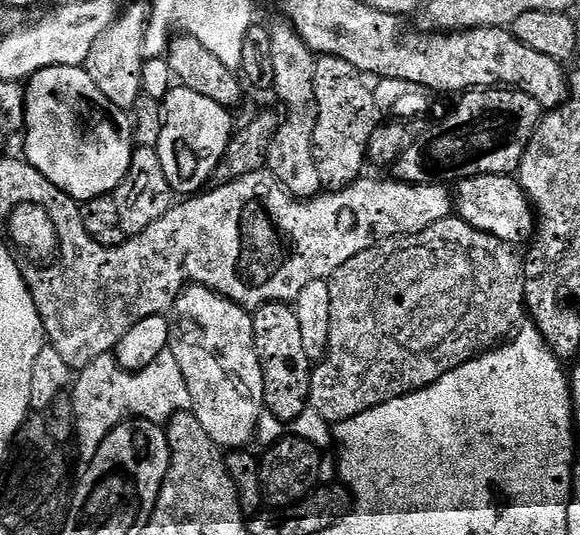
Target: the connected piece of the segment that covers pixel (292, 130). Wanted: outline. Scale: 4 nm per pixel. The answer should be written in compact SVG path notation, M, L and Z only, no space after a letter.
M281 22L268 29L270 50L268 59L274 68L272 91L285 103L285 120L277 125L277 133L269 144L268 171L273 173L277 183L291 196L312 198L322 191L319 170L315 170L313 157L313 131L319 118L319 106L315 98L315 66L317 56L298 36L288 23Z

